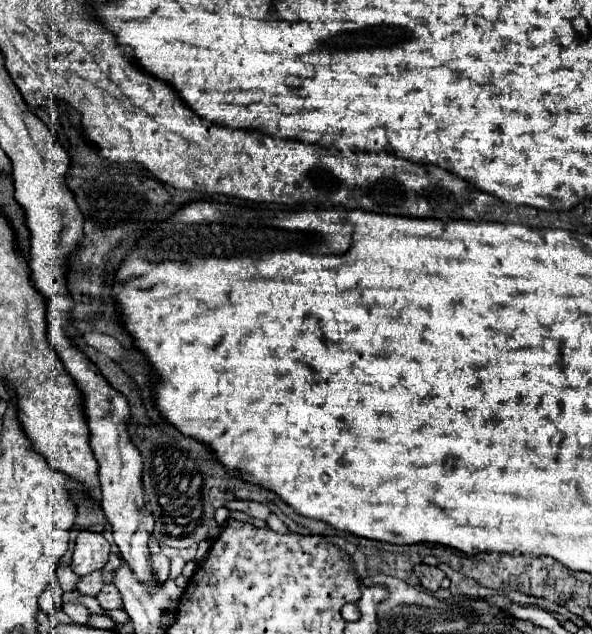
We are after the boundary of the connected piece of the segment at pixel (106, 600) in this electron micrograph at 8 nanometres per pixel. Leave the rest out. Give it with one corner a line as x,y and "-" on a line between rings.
107,583
103,585
103,589
97,593
95,597
99,601
99,605
105,609
105,611
113,611
113,609
123,609
123,601
121,601
121,593
117,591
115,585

